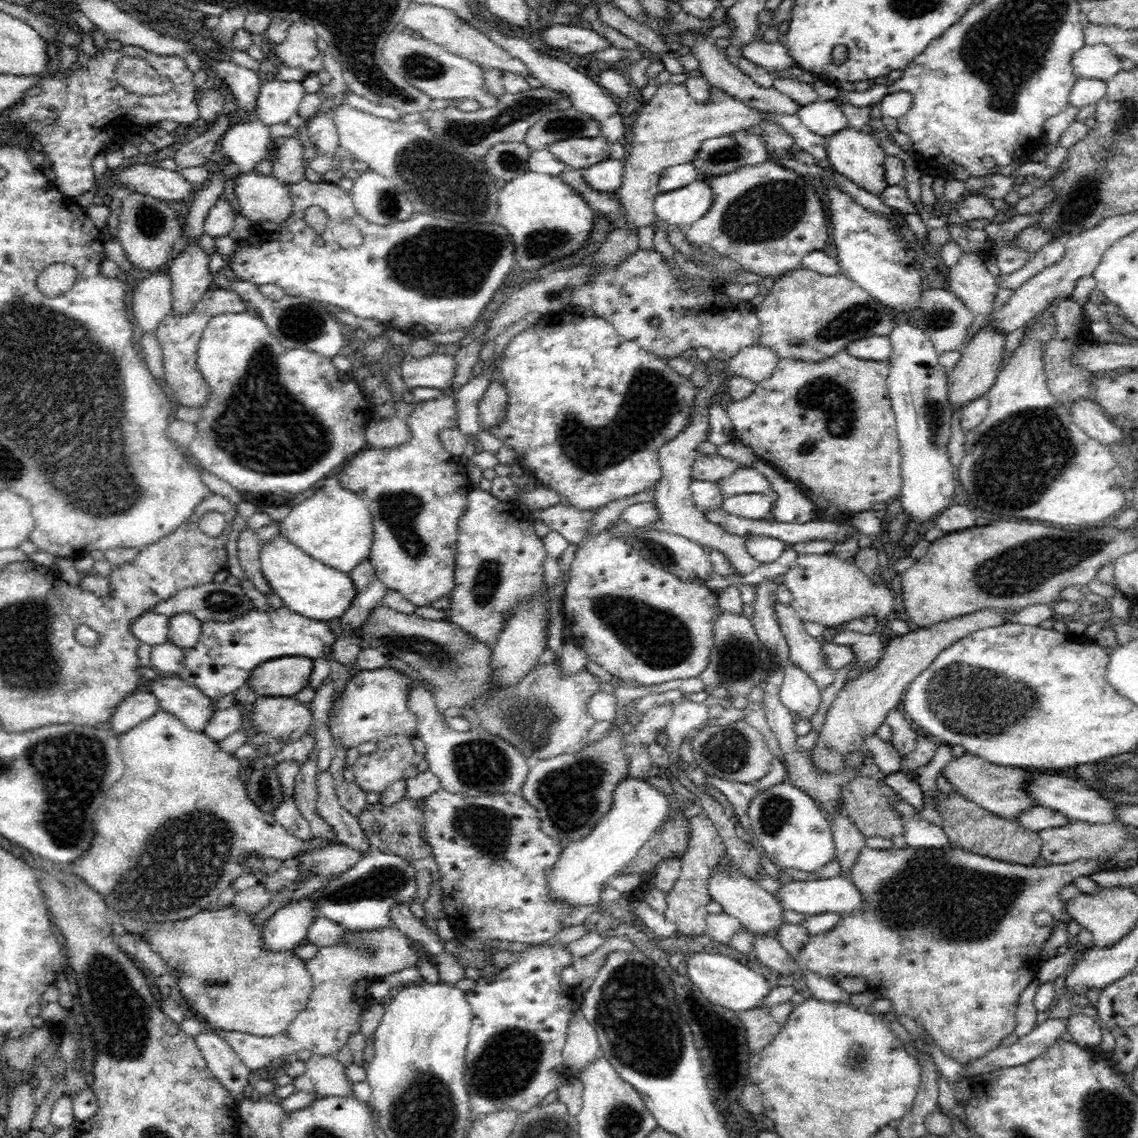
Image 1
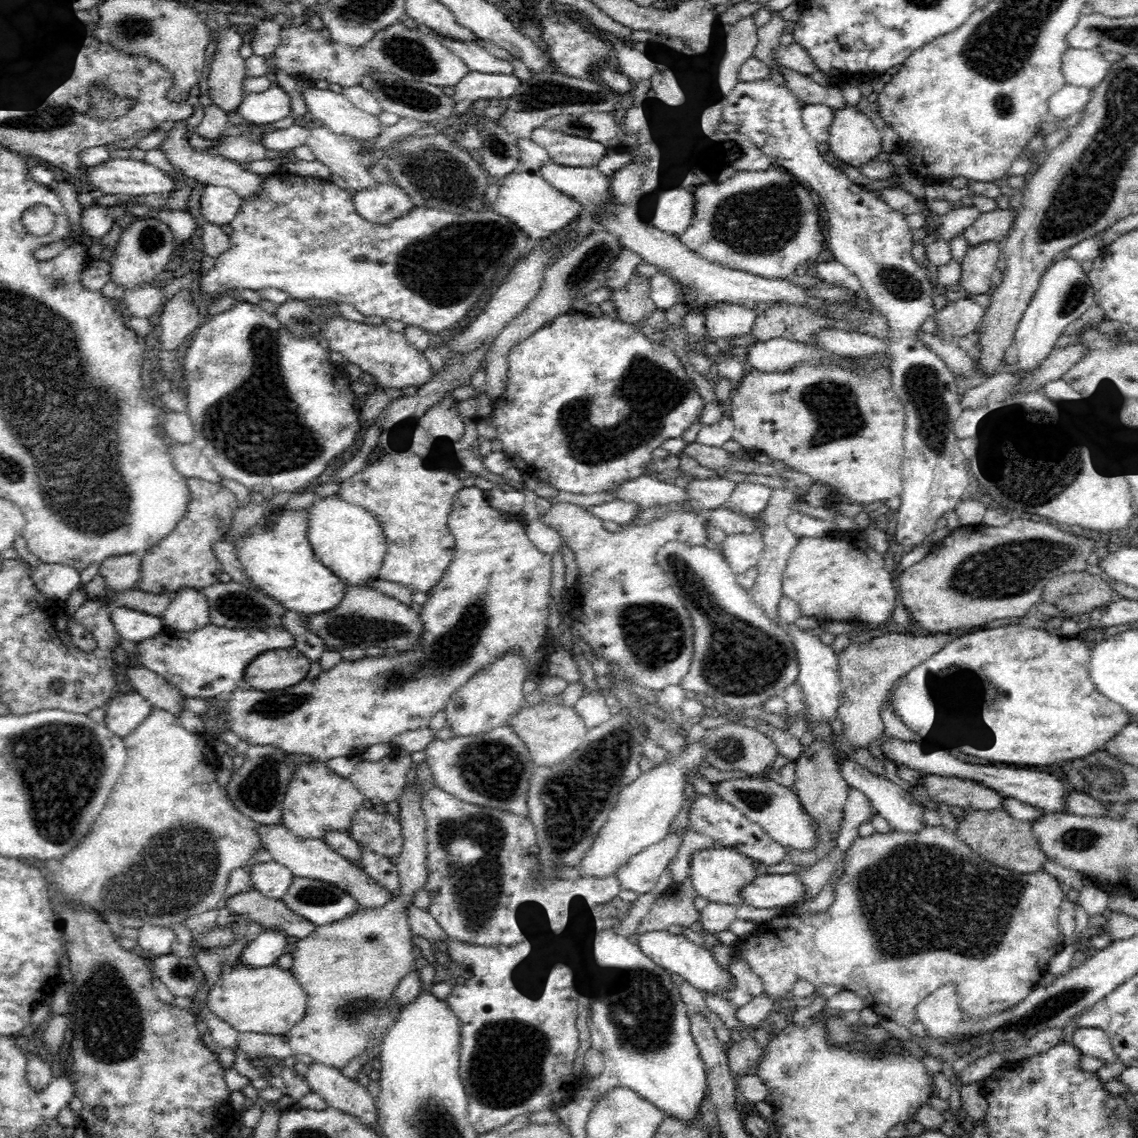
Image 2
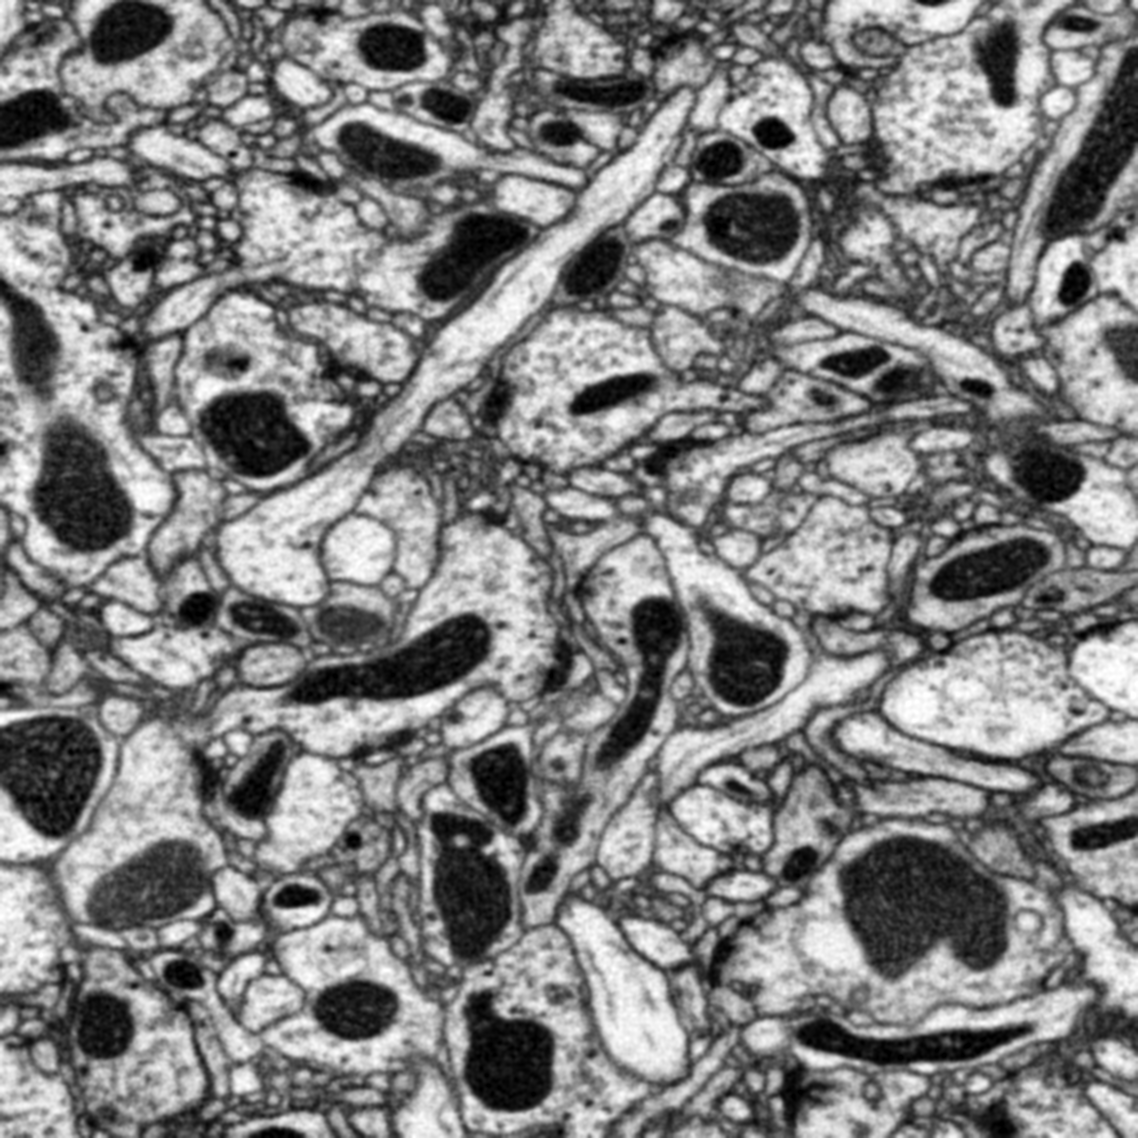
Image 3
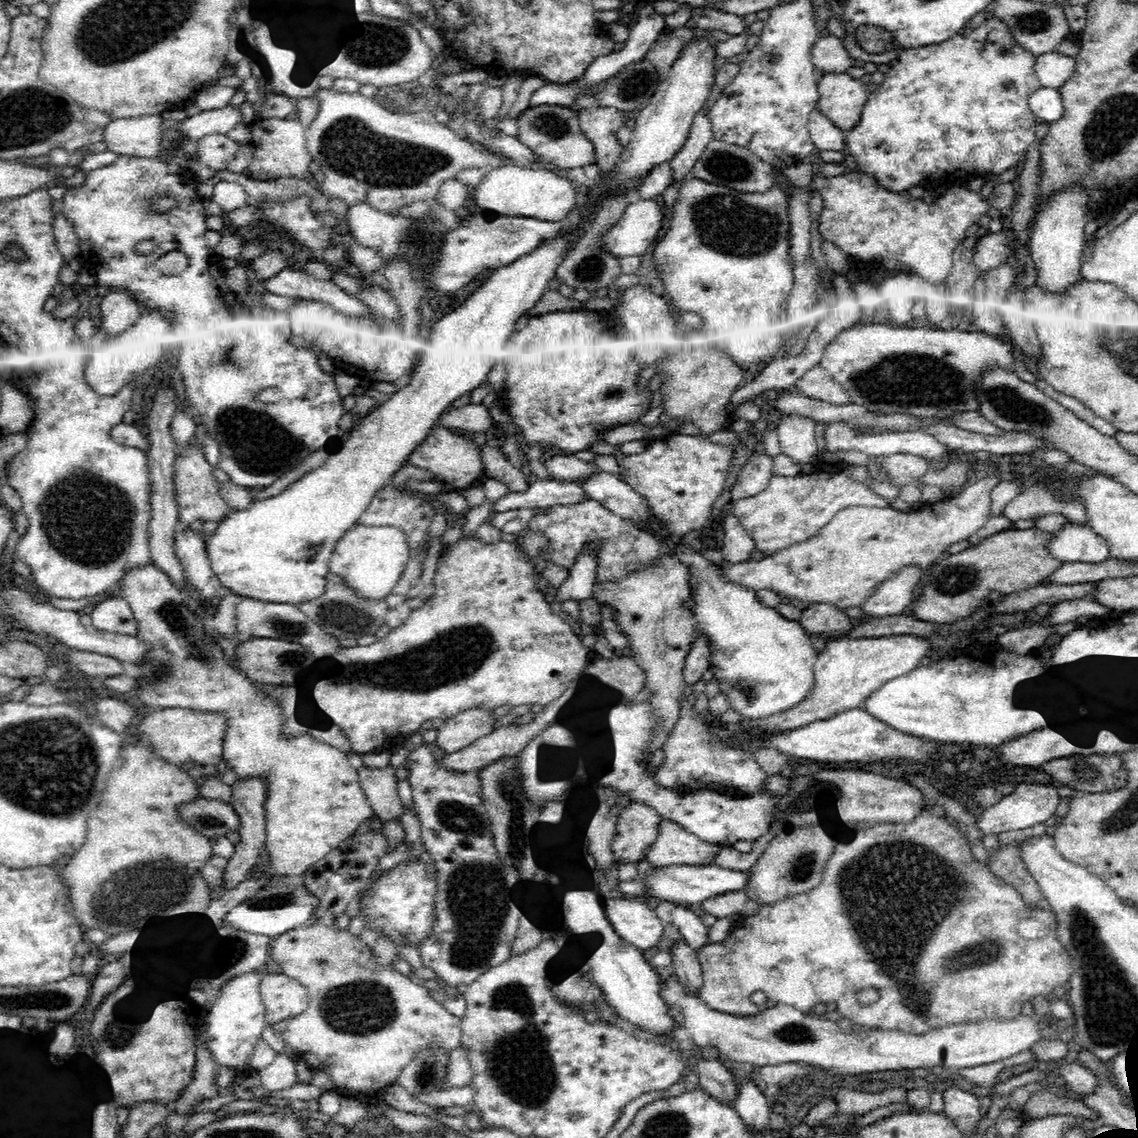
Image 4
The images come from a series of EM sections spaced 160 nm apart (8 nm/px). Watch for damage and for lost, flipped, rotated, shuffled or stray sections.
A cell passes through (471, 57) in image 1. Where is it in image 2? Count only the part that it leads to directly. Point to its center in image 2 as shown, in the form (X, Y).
(421, 7)

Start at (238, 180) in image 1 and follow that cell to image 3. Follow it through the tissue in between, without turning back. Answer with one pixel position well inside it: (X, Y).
(157, 146)

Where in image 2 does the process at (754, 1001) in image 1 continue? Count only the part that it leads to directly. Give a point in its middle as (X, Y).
(676, 954)

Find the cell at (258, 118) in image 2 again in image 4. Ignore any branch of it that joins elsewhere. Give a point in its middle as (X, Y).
(196, 127)

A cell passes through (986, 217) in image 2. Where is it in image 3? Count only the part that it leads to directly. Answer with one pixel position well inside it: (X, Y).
(980, 236)

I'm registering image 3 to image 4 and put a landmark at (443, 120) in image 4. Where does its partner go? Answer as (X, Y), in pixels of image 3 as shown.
(449, 120)

